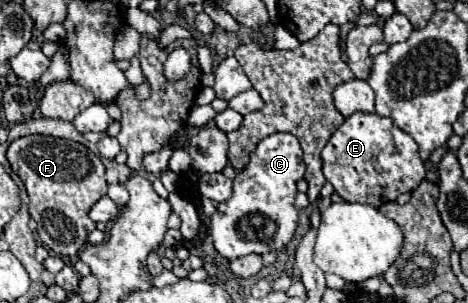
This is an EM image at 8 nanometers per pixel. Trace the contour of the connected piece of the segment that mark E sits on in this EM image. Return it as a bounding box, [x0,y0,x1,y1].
[322,112,426,208]

